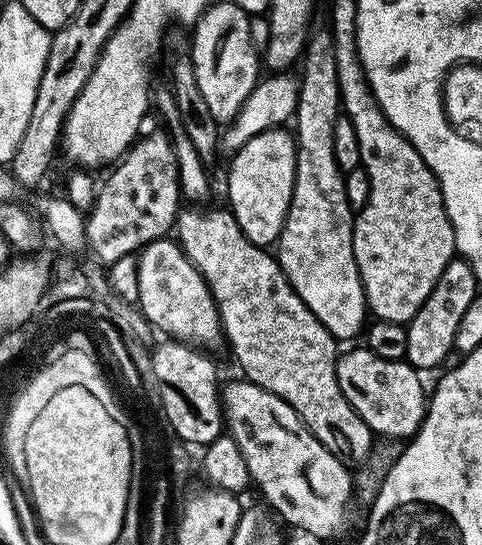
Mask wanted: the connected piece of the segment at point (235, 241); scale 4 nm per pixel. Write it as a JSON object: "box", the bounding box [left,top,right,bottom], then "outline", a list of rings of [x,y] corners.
{"box":[176,206,376,466],"outline":[[[190,206],[185,210],[179,211],[176,221],[176,233],[178,232],[176,240],[182,251],[186,253],[186,257],[193,262],[195,270],[206,279],[206,284],[210,287],[210,293],[218,307],[218,317],[222,320],[222,335],[225,343],[230,343],[230,348],[234,351],[235,362],[242,367],[241,375],[256,386],[260,386],[264,390],[268,390],[272,394],[284,398],[284,402],[288,402],[288,406],[292,406],[292,410],[296,410],[298,417],[306,423],[311,434],[315,436],[333,456],[338,457],[339,460],[350,466],[361,465],[370,457],[370,453],[375,447],[376,440],[372,435],[369,426],[361,420],[360,415],[358,415],[356,410],[352,408],[348,400],[344,398],[340,386],[337,385],[336,366],[340,355],[339,341],[334,339],[334,336],[329,330],[316,318],[316,314],[312,314],[312,310],[308,310],[308,306],[296,294],[296,290],[288,282],[284,270],[278,265],[277,255],[275,255],[273,251],[267,250],[261,244],[252,243],[240,230],[240,226],[236,222],[233,212],[229,210],[223,210],[223,212],[221,212],[218,208],[212,209],[211,212],[202,211],[206,210],[203,210],[198,206]]]}

